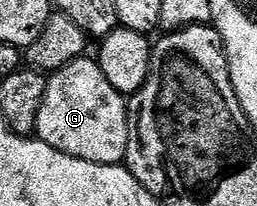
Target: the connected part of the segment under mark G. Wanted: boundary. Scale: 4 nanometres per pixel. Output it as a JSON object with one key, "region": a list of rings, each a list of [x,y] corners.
{"region":[[[84,55],[70,61],[64,69],[58,69],[47,79],[45,99],[41,103],[41,111],[37,115],[35,133],[38,140],[49,147],[86,161],[95,161],[99,165],[118,165],[127,156],[129,143],[129,119],[127,118],[128,98],[124,94],[115,92],[115,89],[105,79],[98,60]]]}

